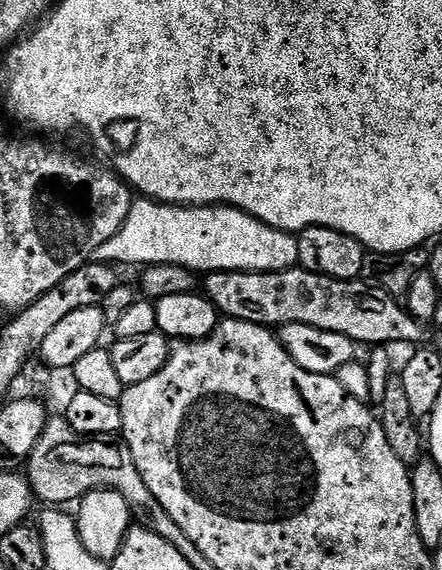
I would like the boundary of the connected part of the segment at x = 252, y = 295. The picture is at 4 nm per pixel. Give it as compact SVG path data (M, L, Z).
M300 265L288 267L286 271L210 271L203 279L203 294L217 306L224 318L257 323L270 329L279 329L283 325L311 325L315 329L327 329L331 333L343 333L343 337L352 339L358 345L417 343L425 335L426 324L409 314L382 287L361 279L323 277Z

